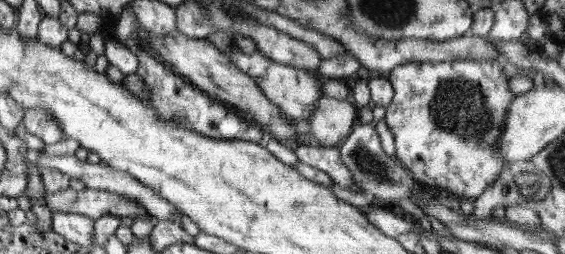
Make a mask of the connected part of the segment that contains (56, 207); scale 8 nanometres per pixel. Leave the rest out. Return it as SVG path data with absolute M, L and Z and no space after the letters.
M68 187L60 192L45 192L43 199L52 213L81 214L93 219L110 214L118 217L147 214L144 205L107 190L85 188L76 191Z

